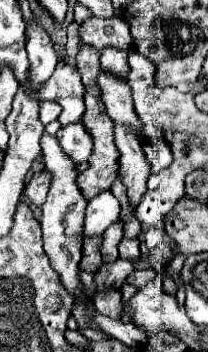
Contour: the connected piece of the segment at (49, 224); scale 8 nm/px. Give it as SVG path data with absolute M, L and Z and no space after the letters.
M50 135L42 137L42 155L46 161L46 169L52 175L50 191L48 191L46 203L42 205L42 219L40 219L44 249L46 249L46 255L50 257L50 265L60 275L62 285L66 285L66 289L70 289L78 301L78 299L84 299L82 287L78 283L78 263L82 257L82 227L84 227L82 223L84 223L88 199L78 187L80 173L76 171L76 163L62 151L56 137L50 137Z

